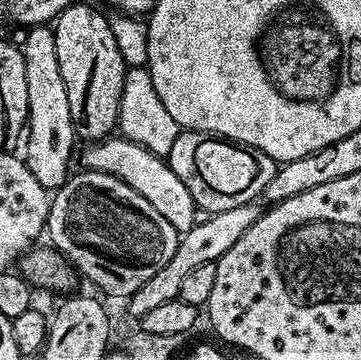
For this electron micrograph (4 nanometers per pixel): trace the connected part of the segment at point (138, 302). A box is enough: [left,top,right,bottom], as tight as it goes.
[129,202,263,317]

